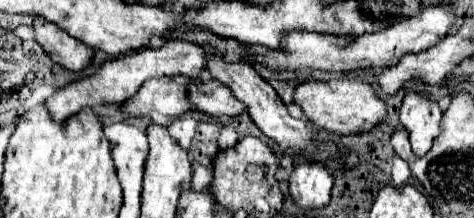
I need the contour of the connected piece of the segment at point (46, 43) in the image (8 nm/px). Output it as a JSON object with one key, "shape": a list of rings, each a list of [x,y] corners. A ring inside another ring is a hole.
{"shape":[[[35,16],[33,30],[35,30],[37,44],[59,66],[63,66],[67,70],[75,70],[75,72],[81,72],[83,68],[89,66],[93,50],[87,44],[83,44],[77,38],[69,36],[65,30],[57,28],[55,24],[47,22],[41,16]]]}

